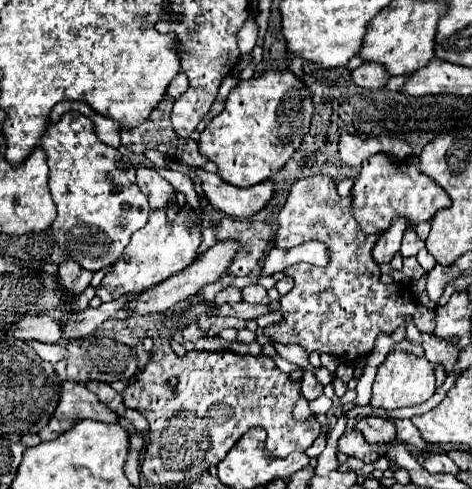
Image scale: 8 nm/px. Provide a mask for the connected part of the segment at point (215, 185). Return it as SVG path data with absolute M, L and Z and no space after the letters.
M196 170L196 174L202 178L202 190L210 204L224 214L240 220L246 220L252 214L260 212L274 194L274 180L260 182L250 190L238 190L236 186L222 182L218 174L210 174L206 170Z

